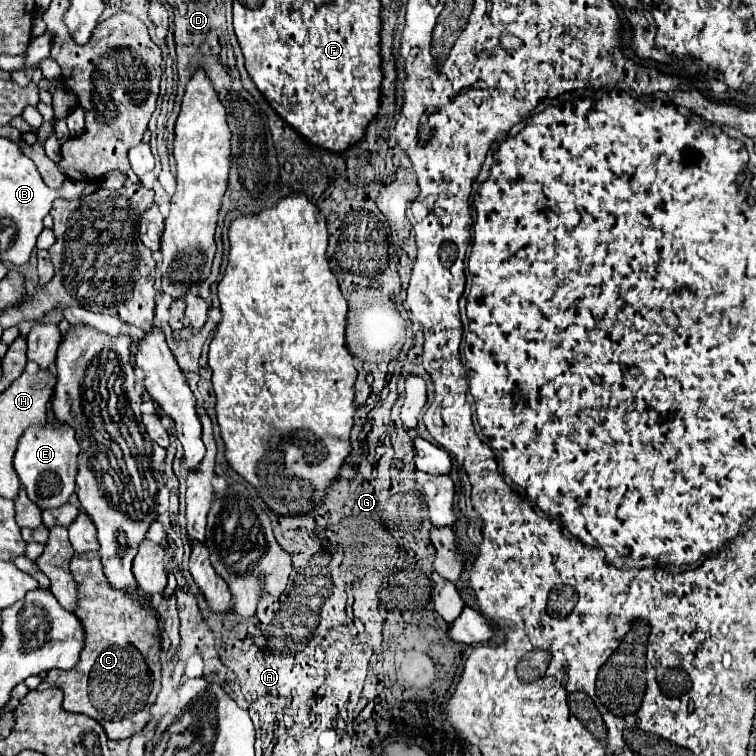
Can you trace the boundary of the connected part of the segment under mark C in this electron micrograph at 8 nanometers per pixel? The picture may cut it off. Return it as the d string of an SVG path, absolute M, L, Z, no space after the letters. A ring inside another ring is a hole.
M98 551L74 555L70 573L78 585L74 615L80 617L84 625L86 645L74 669L48 671L46 683L64 691L66 711L98 719L108 739L128 739L146 727L150 707L160 691L162 635L158 629L158 613L150 605L150 595L132 599L108 583Z

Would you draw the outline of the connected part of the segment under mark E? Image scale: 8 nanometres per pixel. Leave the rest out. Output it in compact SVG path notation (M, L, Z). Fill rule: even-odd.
M48 423L44 427L30 427L18 441L18 451L14 455L14 469L20 477L20 483L26 489L28 499L40 509L52 509L68 503L76 487L76 469L78 469L80 445L74 437L70 425Z

